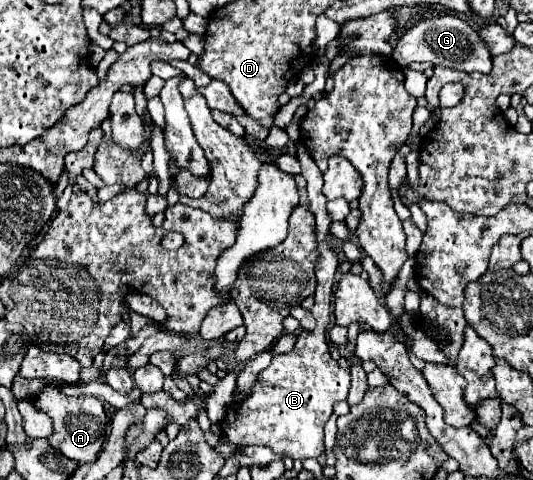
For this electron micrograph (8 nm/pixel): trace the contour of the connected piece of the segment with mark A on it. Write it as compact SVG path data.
M52 383L38 395L38 403L42 403L42 411L48 413L54 421L54 433L48 439L52 447L56 447L68 459L74 459L78 463L88 463L90 459L98 459L106 437L108 417L104 413L102 403L96 397L66 397L64 393L58 391L56 383Z

